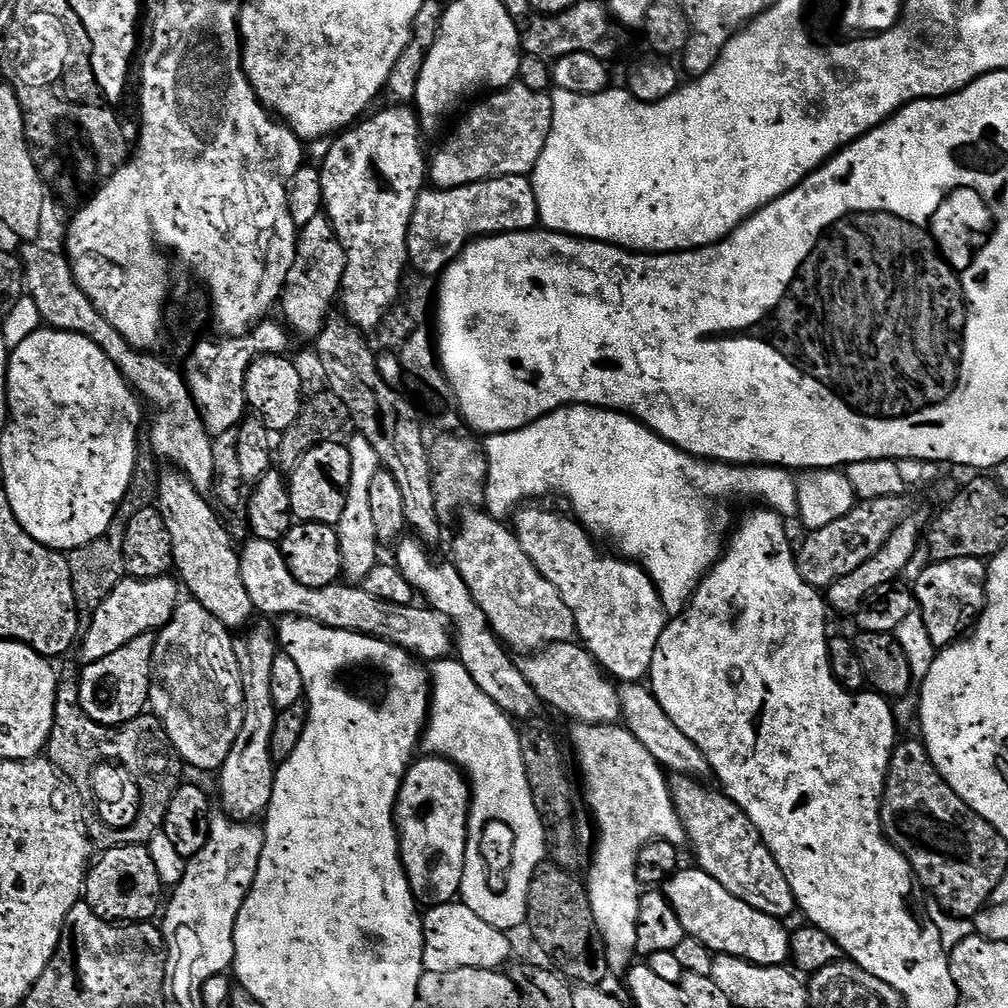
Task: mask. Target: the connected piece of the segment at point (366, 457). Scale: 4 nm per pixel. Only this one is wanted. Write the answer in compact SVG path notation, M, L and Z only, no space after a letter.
M353 435L353 440L347 441L350 450L350 486L346 494L346 510L342 510L342 518L336 523L338 546L342 550L342 576L348 582L362 582L370 570L378 563L376 551L381 551L382 545L374 532L373 514L370 510L370 486L374 474L382 469L374 446L362 435Z

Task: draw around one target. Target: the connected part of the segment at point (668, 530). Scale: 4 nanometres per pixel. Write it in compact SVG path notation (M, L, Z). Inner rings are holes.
M574 404L566 408L559 408L557 412L546 414L538 418L532 424L520 428L517 432L503 432L497 436L487 437L482 444L485 458L488 460L488 484L485 486L484 504L488 515L497 518L508 518L513 515L514 510L519 509L525 502L532 502L535 496L548 496L553 492L554 495L564 495L568 499L571 515L585 525L589 532L597 537L609 536L617 553L623 559L633 561L646 570L646 574L656 584L658 594L664 603L665 613L669 617L679 616L688 607L688 601L696 593L696 588L700 581L711 572L717 560L720 559L725 547L726 537L733 527L732 516L723 508L723 504L728 504L731 500L760 500L763 507L776 512L785 518L791 518L796 511L800 510L800 516L807 525L809 531L816 531L822 526L829 525L830 522L837 521L844 517L852 508L856 506L856 497L853 494L853 487L845 473L835 469L815 469L801 473L797 486L796 480L791 471L786 468L773 468L771 466L741 466L738 464L721 464L710 460L702 460L683 452L681 448L676 448L670 442L666 442L656 432L650 431L645 424L639 420L626 418L625 413L613 412L610 408L591 408L588 404Z

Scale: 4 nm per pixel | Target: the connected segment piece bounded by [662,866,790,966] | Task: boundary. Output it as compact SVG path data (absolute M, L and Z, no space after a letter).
M698 866L691 867L681 867L662 885L664 897L670 906L674 906L674 914L678 914L685 936L693 936L713 954L742 958L758 966L787 965L790 933L783 923L777 917L762 914L762 910L754 910L754 906L746 906L746 902L742 902L742 898L734 898L722 882L710 878L710 874Z

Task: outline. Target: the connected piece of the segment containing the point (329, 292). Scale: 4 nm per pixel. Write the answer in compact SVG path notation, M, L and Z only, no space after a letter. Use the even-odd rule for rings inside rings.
M321 214L299 229L294 266L290 266L284 295L278 305L279 311L284 311L283 323L297 337L315 338L320 335L328 317L333 315L345 270L346 254L327 215Z

